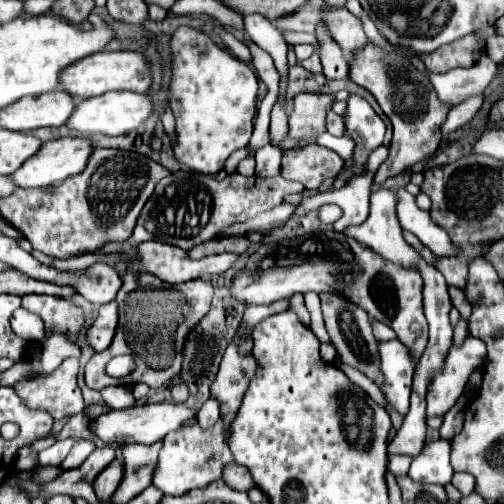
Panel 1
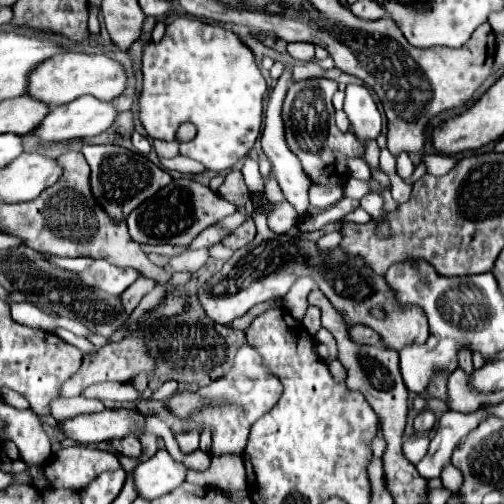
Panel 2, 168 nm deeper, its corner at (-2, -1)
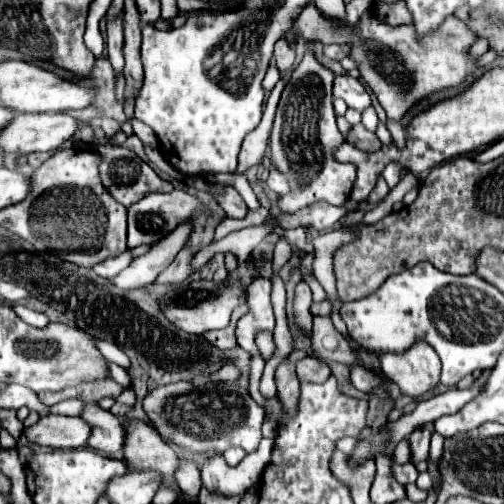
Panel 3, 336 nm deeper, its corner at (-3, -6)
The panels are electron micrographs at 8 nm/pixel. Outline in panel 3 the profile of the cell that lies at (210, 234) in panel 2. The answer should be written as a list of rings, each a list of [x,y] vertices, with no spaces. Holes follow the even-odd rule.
[[[120,254],[120,256],[116,256],[116,258],[106,258],[104,262],[100,262],[100,264],[96,264],[94,266],[94,272],[98,274],[98,276],[104,276],[104,278],[112,278],[112,276],[116,276],[120,270],[124,270],[128,264],[130,264],[130,254]]]

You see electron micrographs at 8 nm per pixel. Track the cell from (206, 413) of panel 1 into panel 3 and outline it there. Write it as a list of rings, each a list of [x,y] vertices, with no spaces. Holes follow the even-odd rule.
[[[264,438],[260,442],[258,452],[248,454],[238,466],[228,466],[222,456],[210,458],[202,466],[202,486],[208,492],[218,492],[222,496],[240,496],[250,486],[254,486],[266,468],[266,462],[270,462],[270,454],[274,448],[274,440]]]

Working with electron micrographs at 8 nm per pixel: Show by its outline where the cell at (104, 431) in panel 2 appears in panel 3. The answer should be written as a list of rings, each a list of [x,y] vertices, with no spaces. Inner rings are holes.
[[[40,416],[40,420],[22,430],[28,442],[50,448],[82,448],[90,436],[90,426],[78,416]]]

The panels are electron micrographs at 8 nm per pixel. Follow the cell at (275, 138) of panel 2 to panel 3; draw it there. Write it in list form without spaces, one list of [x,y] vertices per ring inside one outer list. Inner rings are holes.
[[[270,168],[270,176],[268,176],[268,180],[266,180],[266,186],[268,186],[272,192],[280,194],[280,196],[290,190],[290,188],[288,188],[288,182],[286,182],[286,176],[280,174],[276,168]]]

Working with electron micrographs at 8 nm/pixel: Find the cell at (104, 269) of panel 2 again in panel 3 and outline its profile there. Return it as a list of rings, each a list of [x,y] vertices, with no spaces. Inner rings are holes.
[[[186,222],[186,226],[178,226],[170,238],[164,238],[162,242],[156,242],[150,246],[150,250],[138,258],[132,260],[132,264],[122,270],[118,276],[110,278],[110,282],[122,290],[134,290],[142,288],[158,278],[158,274],[174,260],[174,256],[186,246],[188,236],[194,226]]]

